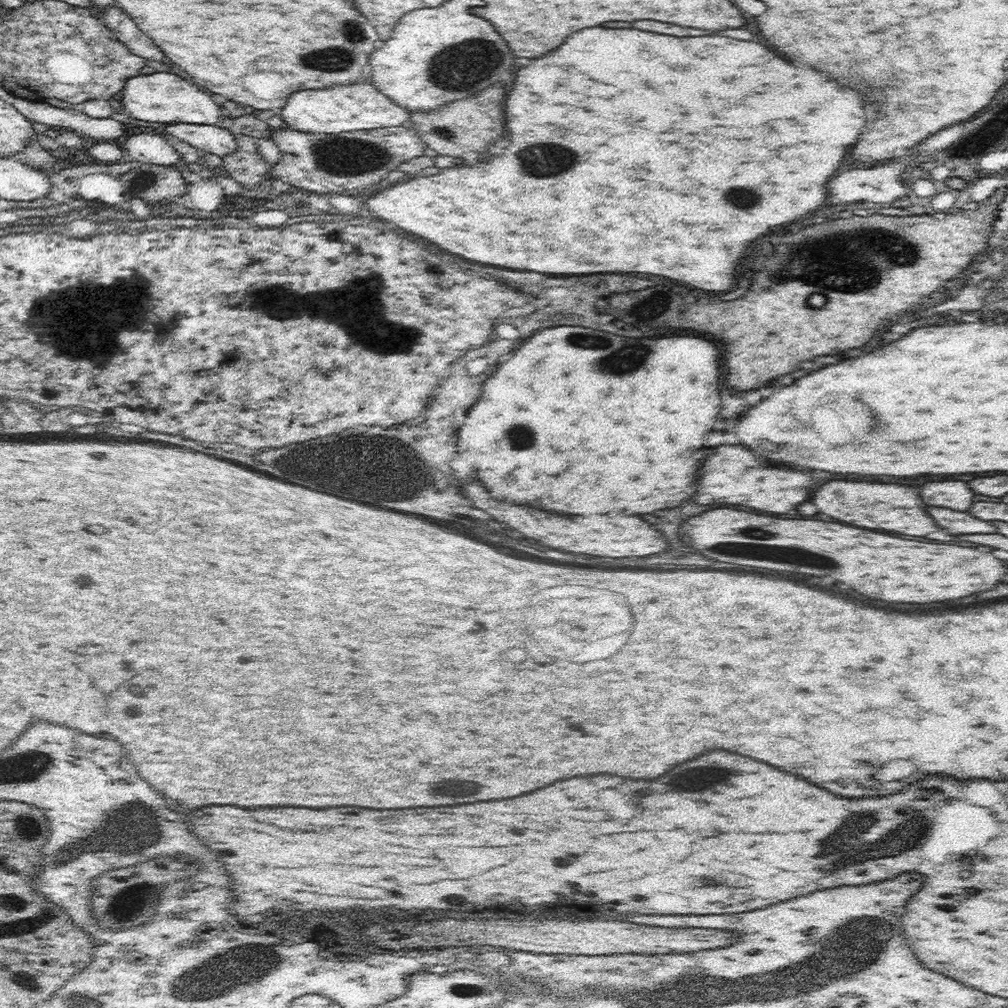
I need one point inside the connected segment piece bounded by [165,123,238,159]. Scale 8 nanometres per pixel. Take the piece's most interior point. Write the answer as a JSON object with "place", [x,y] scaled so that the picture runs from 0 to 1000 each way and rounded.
{"place":[210,138]}

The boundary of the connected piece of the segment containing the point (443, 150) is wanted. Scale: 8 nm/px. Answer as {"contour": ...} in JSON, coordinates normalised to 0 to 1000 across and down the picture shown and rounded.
{"contour":[[[496,83],[486,85],[478,93],[450,99],[434,109],[417,109],[408,112],[406,124],[417,132],[423,145],[431,148],[435,154],[456,157],[462,151],[484,153],[486,143],[490,143],[500,133],[500,99],[502,91]]]}

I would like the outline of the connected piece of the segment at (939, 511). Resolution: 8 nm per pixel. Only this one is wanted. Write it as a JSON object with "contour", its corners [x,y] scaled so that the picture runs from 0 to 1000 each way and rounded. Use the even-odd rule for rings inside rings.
{"contour":[[[919,502],[919,506],[927,514],[927,518],[933,524],[940,524],[942,530],[988,530],[990,528],[988,522],[964,514],[960,508],[950,508],[942,504],[931,504],[931,502]]]}

